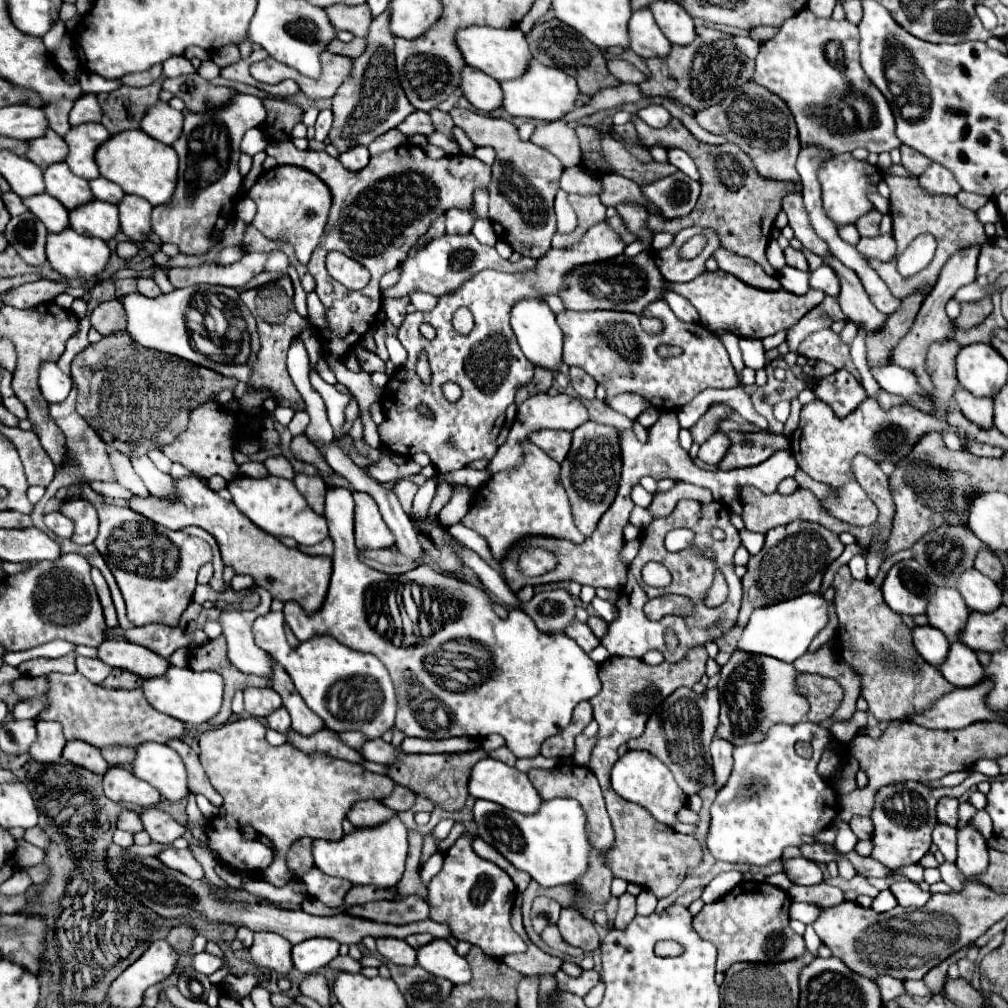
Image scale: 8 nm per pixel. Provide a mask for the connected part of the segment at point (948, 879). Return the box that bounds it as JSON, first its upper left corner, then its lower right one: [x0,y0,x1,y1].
[939,861,965,891]

